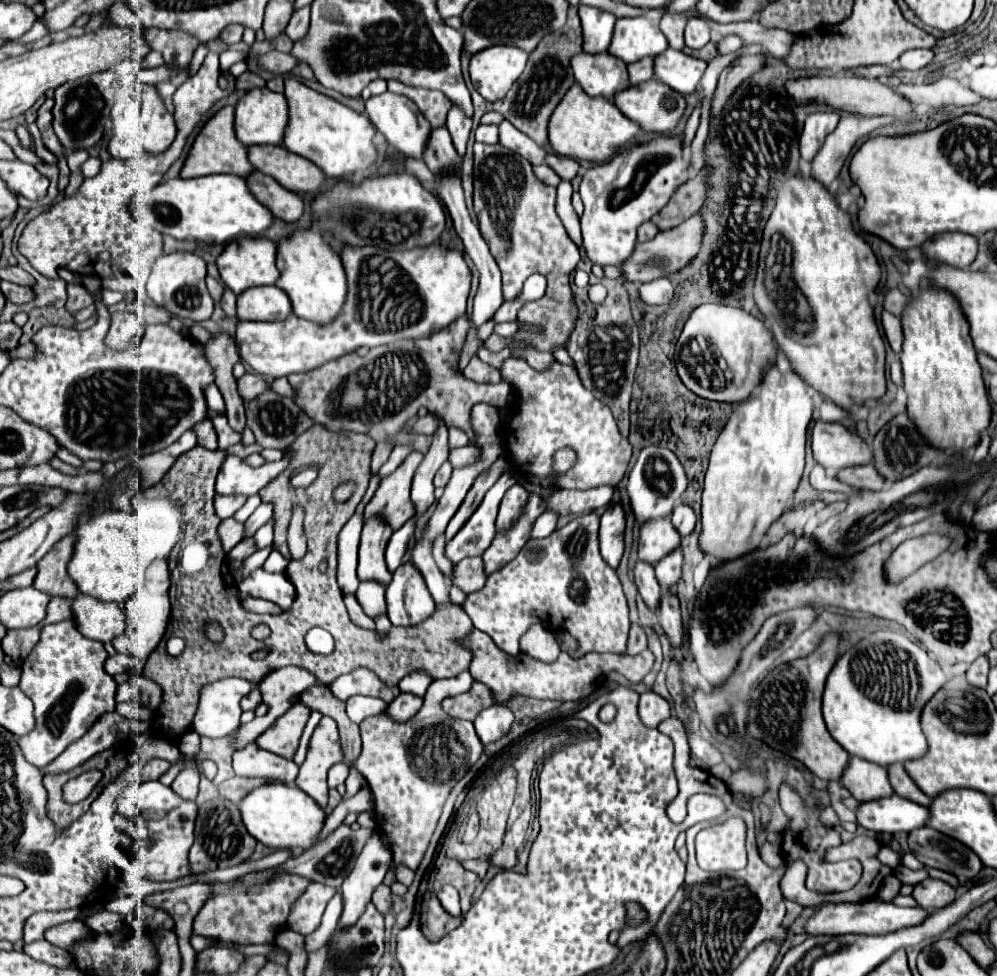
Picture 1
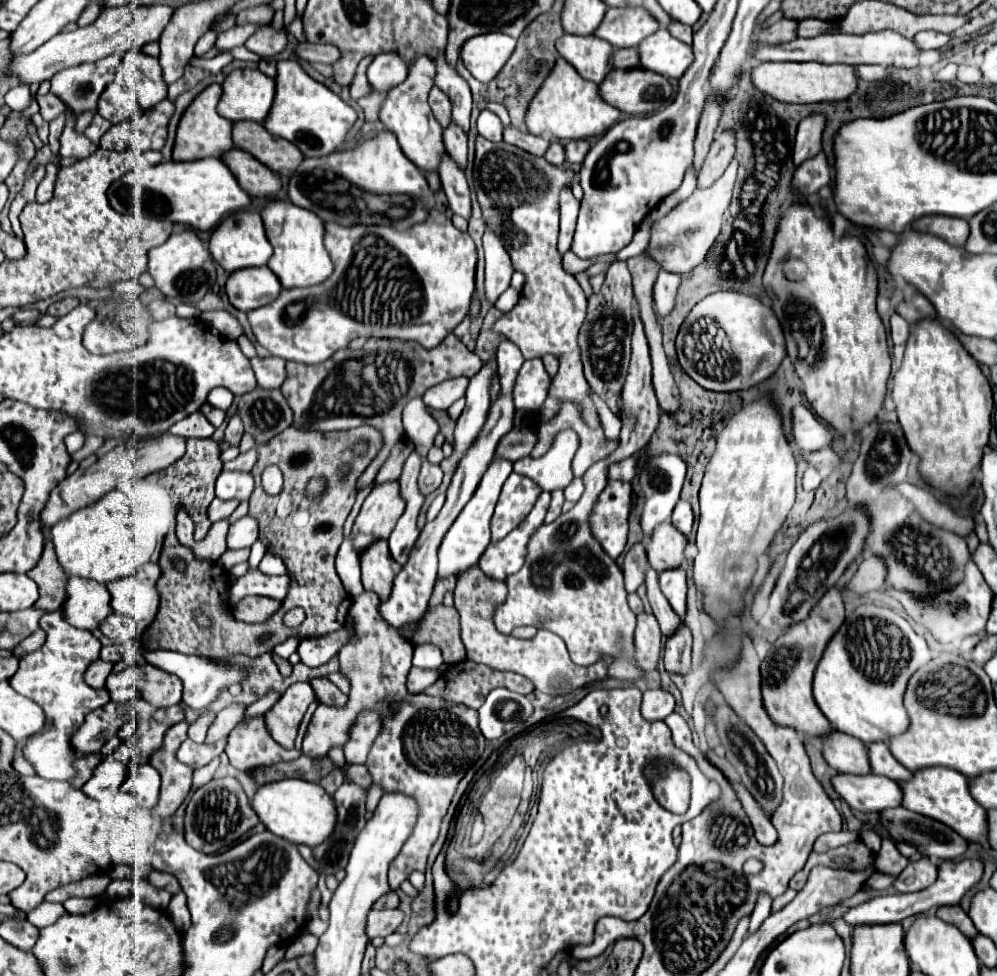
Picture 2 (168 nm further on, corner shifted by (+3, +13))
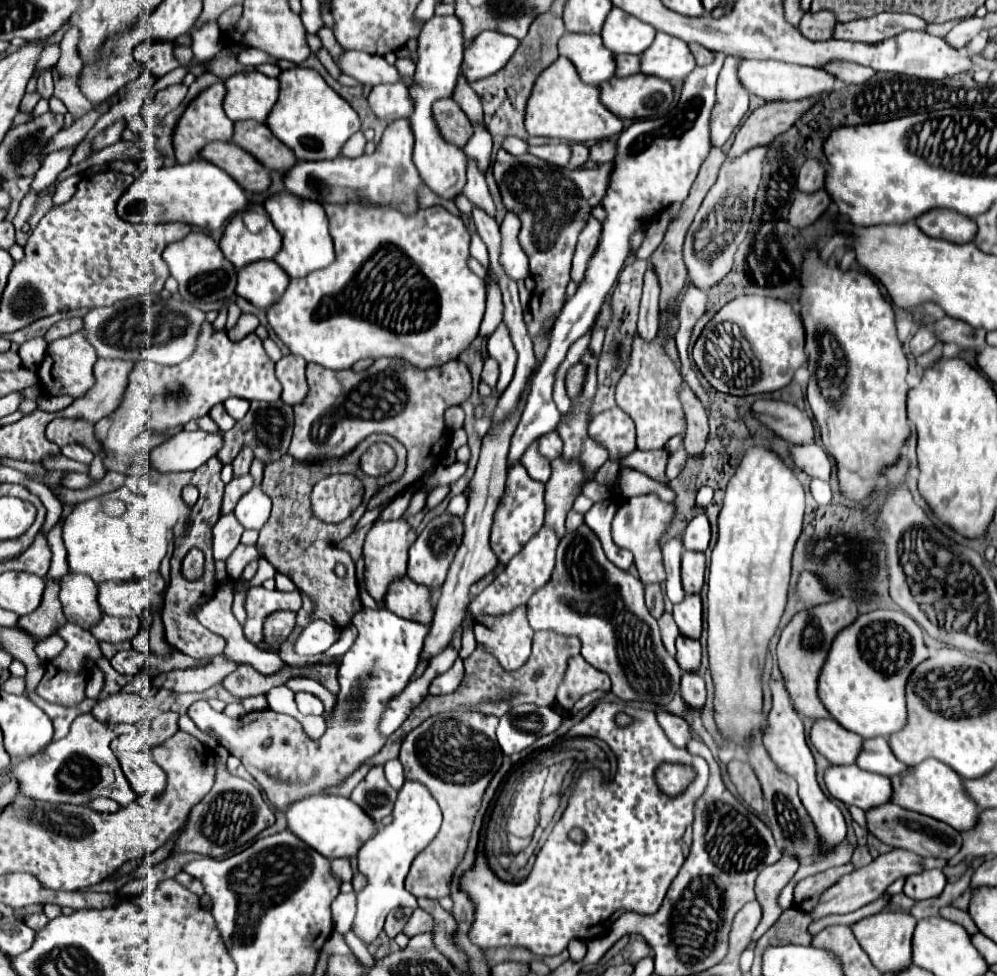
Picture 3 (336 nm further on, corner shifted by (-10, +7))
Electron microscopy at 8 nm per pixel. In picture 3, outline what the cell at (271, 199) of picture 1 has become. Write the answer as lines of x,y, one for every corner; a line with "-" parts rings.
215,141
201,149
201,157
213,165
219,165
227,175
231,175
245,191
261,193
269,187
269,171
249,153
245,153
235,143

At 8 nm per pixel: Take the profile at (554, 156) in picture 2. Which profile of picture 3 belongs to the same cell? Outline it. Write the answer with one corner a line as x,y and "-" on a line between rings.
575,143
571,151
573,151
573,153
571,153
571,167
573,167
573,169
577,169
577,167
583,165
583,163
587,163
587,159
589,159
589,147
587,147
587,145

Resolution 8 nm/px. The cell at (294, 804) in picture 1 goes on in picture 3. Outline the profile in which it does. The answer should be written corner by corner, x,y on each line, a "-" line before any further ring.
313,795
307,799
301,799
299,803
293,803
285,809
289,831
293,831
299,839
303,839
309,847
313,847
317,853
321,853
327,859
335,857
355,857
365,841
369,841
379,825
365,815
365,811
353,803
347,797
339,795

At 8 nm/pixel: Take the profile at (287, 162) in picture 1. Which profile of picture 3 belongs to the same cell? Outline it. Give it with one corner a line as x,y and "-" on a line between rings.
243,121
235,123
235,133
233,133
233,143
251,153
261,165
265,165
271,171
281,171
285,173
287,169
297,163
293,151
283,145
265,123
255,123
255,121

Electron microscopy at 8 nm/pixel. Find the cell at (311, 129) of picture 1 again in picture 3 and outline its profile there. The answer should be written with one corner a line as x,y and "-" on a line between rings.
295,67
281,71
279,79
279,97
273,105
267,127
271,133
281,139
299,161
321,161
335,159
343,147
343,143
359,131
361,121
359,115
351,109
351,105
339,97
325,79
315,69

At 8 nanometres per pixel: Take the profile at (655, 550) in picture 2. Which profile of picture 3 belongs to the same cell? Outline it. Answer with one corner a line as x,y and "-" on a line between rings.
685,551
681,559
681,579
685,593
699,593
705,583
705,555

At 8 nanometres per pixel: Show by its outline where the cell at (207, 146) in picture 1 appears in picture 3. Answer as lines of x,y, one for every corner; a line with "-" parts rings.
213,83
207,89
203,89
183,111
183,115
179,117
175,129
173,129
173,149
175,149
175,157
177,163
189,163
193,159
199,157
201,149
211,143
211,141
231,141
233,135
233,121
225,115
221,103
225,97
225,85

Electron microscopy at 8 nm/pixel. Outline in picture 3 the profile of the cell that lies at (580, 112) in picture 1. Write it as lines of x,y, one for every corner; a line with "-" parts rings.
557,57
535,81
525,107
525,129
531,137
543,135
551,139
569,139
575,143
601,141
623,131
623,121
599,101
599,89
579,79
573,63

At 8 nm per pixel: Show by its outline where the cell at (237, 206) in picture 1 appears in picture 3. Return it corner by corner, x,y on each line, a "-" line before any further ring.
195,159
185,165
145,169
117,203
119,217
129,223
187,223
205,231
221,229
231,215
247,207
243,189
219,167
205,159

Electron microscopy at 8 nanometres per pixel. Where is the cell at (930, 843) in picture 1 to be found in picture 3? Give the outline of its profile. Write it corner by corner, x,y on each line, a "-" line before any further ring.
883,803
879,807
871,807
869,811
865,811
865,819
867,819
869,833
875,835
881,843
885,843
889,847
913,851
921,857
935,855
935,857
941,857
941,859
951,859
961,847
959,831
955,831
947,823
941,823
933,817
921,815
921,813
915,813
915,811
907,811
907,809
903,809
895,803

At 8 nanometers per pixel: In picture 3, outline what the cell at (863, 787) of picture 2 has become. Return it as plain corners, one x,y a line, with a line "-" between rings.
857,765
827,767
825,785
831,797
863,811
889,803
891,799
891,781
879,773
867,773

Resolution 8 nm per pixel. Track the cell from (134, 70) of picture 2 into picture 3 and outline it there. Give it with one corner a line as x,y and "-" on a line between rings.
145,41
133,49
133,57
137,61
141,61
143,65
147,65
147,69
157,77
163,77
165,73
169,73
181,65
175,59
173,43
169,43
169,41
163,41
163,43

